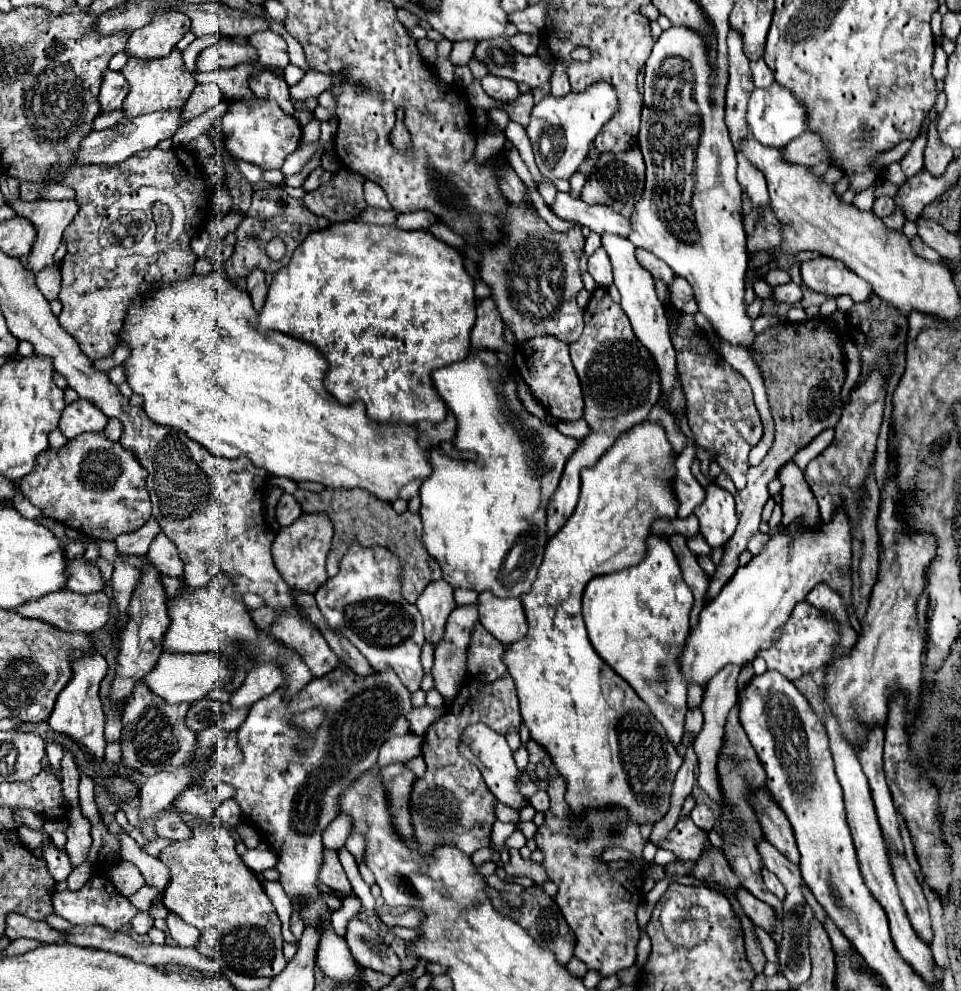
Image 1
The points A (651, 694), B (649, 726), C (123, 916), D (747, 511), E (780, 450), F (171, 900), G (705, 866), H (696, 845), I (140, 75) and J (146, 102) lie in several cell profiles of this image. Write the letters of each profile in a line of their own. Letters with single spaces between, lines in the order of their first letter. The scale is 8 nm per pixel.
A
B
C
D E
F
G
H
I J

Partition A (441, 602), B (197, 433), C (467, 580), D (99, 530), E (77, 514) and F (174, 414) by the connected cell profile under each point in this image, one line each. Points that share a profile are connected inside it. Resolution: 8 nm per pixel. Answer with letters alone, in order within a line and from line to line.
A
B F
C
D E

